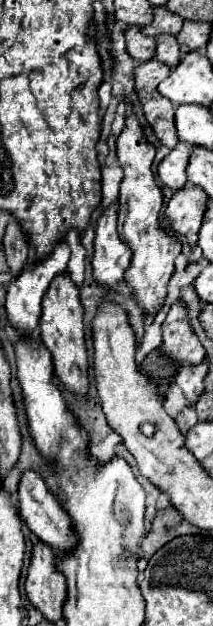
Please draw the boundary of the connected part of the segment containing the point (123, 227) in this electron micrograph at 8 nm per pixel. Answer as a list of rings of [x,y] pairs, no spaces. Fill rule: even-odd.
[[[128,107],[128,115],[126,115],[126,127],[124,127],[124,131],[120,133],[120,137],[116,141],[116,149],[118,149],[118,161],[120,161],[120,165],[124,169],[124,179],[122,179],[122,187],[120,187],[120,199],[118,199],[118,203],[120,203],[120,209],[118,209],[118,233],[128,243],[128,247],[132,249],[132,261],[130,261],[130,267],[128,267],[124,279],[134,289],[134,299],[136,299],[138,307],[144,311],[144,315],[152,315],[154,317],[154,315],[158,315],[158,311],[164,305],[166,287],[168,287],[168,281],[170,281],[172,271],[174,271],[174,259],[178,257],[182,245],[180,245],[180,241],[176,237],[168,235],[158,225],[158,213],[160,213],[160,207],[162,207],[162,191],[156,185],[154,175],[152,175],[152,161],[154,161],[156,151],[142,137],[142,129],[140,129],[136,117],[130,113],[130,107]]]

